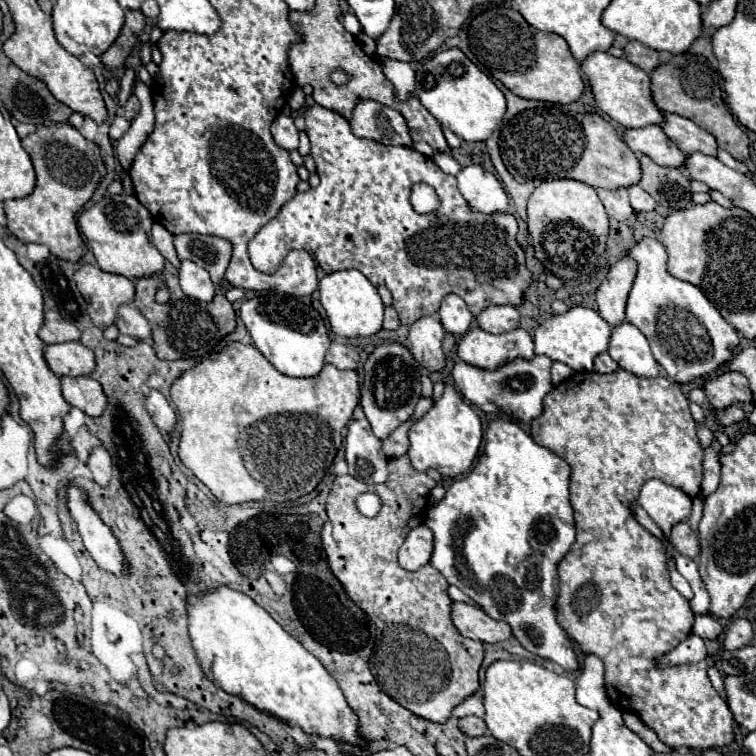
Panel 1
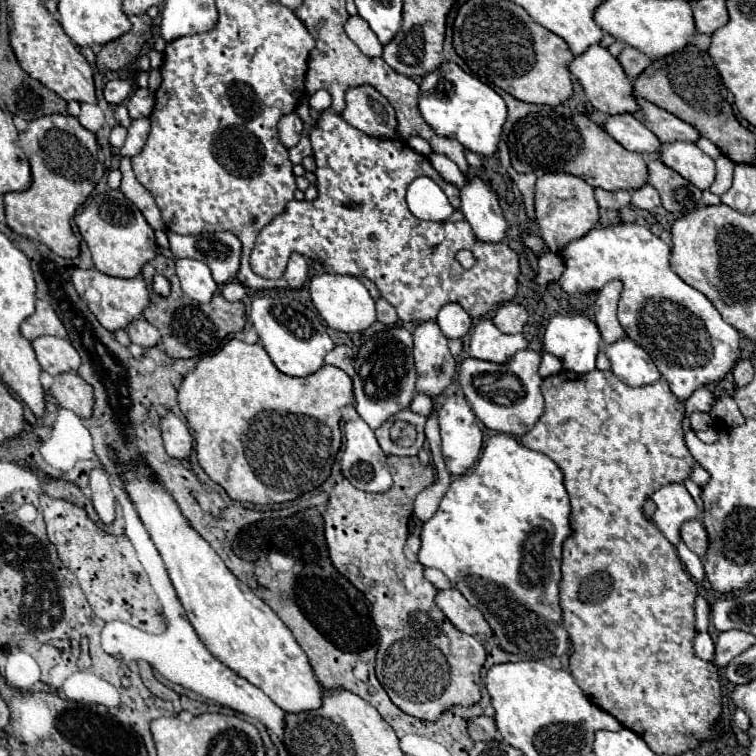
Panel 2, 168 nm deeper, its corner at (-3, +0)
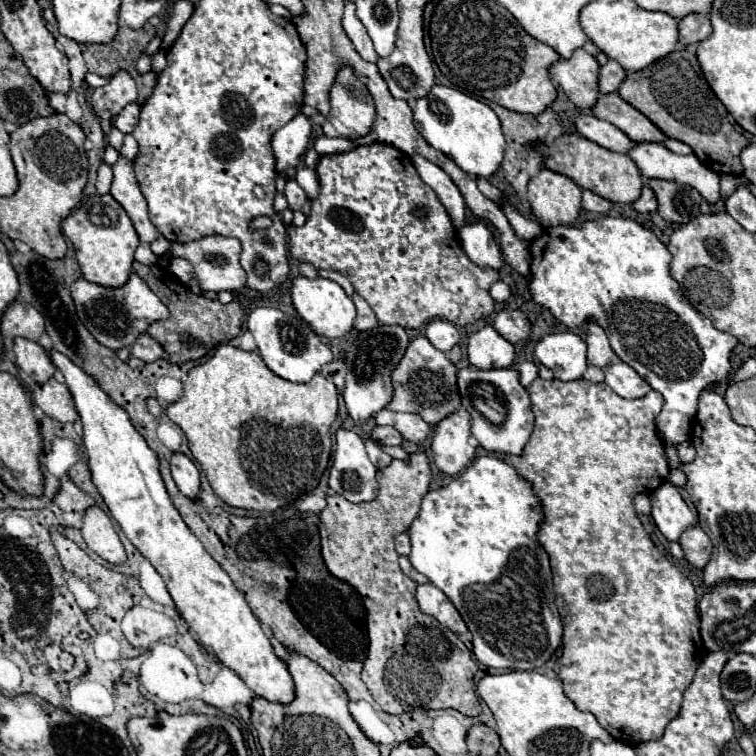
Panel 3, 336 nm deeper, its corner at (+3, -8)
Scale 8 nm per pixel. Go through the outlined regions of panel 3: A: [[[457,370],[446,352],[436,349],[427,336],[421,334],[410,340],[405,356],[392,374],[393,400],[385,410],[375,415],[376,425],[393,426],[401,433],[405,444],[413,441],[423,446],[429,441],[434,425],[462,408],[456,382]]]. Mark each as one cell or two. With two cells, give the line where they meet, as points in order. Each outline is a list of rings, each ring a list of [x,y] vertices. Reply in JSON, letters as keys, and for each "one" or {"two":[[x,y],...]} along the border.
{"A":{"two":[[386,409],[415,412],[432,427]]}}

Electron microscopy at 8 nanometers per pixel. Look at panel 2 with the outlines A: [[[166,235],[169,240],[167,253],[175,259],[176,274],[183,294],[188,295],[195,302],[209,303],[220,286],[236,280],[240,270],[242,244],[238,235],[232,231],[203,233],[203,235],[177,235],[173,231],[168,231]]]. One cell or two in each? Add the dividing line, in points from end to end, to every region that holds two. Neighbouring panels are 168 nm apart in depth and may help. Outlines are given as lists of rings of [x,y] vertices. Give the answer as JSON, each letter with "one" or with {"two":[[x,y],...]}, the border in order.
{"A":{"two":[[175,259],[190,257],[201,260],[209,268],[210,275],[218,287]]}}

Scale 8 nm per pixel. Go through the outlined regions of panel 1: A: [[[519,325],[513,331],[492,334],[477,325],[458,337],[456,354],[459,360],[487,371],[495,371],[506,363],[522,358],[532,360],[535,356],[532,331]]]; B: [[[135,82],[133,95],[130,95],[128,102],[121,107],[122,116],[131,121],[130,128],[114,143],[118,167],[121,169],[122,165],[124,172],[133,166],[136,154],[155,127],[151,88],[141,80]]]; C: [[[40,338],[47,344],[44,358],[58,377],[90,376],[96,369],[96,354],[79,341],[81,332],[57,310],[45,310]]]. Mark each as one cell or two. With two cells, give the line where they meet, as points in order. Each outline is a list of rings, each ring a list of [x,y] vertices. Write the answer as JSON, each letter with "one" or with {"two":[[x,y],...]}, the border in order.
{"A":"one","B":{"two":[[133,95],[137,98],[140,108],[131,122]]},"C":{"two":[[78,341],[71,340],[47,345]]}}

